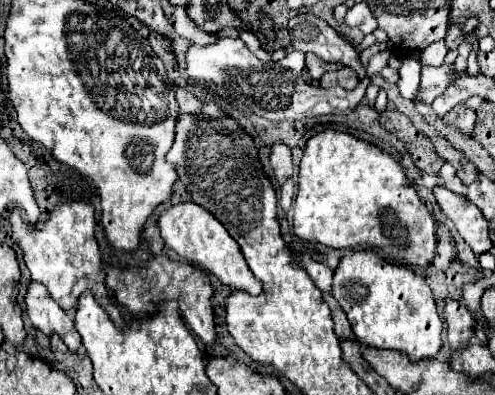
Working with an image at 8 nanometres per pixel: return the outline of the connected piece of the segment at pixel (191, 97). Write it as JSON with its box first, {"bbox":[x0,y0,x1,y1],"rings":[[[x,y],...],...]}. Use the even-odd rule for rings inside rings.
{"bbox":[177,88,203,116],"rings":[[[177,88],[177,102],[179,102],[181,114],[193,114],[193,116],[199,114],[201,106],[203,106],[203,102],[195,94],[191,94],[191,92],[183,90],[183,88]]]}

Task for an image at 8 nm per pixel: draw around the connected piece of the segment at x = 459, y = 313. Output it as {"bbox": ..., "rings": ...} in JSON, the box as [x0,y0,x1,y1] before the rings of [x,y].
{"bbox":[443,298,475,352],"rings":[[[453,298],[445,300],[445,310],[443,310],[445,322],[447,322],[447,336],[449,336],[449,346],[451,352],[457,352],[465,348],[465,344],[473,338],[475,330],[475,320],[469,314],[467,306],[463,302],[457,302]]]}

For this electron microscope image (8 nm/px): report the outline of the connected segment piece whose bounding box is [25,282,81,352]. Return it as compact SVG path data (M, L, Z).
M31 282L29 292L25 296L25 304L27 314L37 330L41 330L45 336L57 334L71 352L77 352L81 348L81 336L75 330L71 314L59 308L59 304L51 298L43 284Z

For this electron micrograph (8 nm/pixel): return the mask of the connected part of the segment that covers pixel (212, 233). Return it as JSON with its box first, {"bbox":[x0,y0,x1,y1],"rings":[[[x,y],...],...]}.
{"bbox":[159,202,263,296],"rings":[[[195,202],[171,206],[159,216],[159,230],[161,230],[161,238],[165,240],[165,244],[173,248],[183,260],[187,260],[189,264],[205,272],[215,274],[231,290],[245,290],[251,296],[259,296],[263,292],[261,282],[253,278],[253,272],[249,270],[239,250],[239,244],[227,234],[225,226],[215,216],[211,216],[209,210],[205,210],[203,206]]]}

